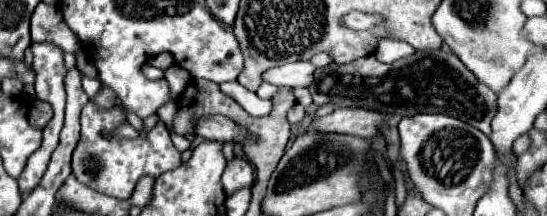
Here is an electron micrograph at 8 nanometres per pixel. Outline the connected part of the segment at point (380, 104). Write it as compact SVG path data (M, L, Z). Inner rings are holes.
M438 48L434 52L416 50L392 64L382 64L374 56L364 56L350 64L332 62L326 68L318 68L316 78L310 84L310 94L318 106L332 102L400 116L440 112L472 124L486 136L490 136L490 120L496 114L496 94L482 84L448 48Z

